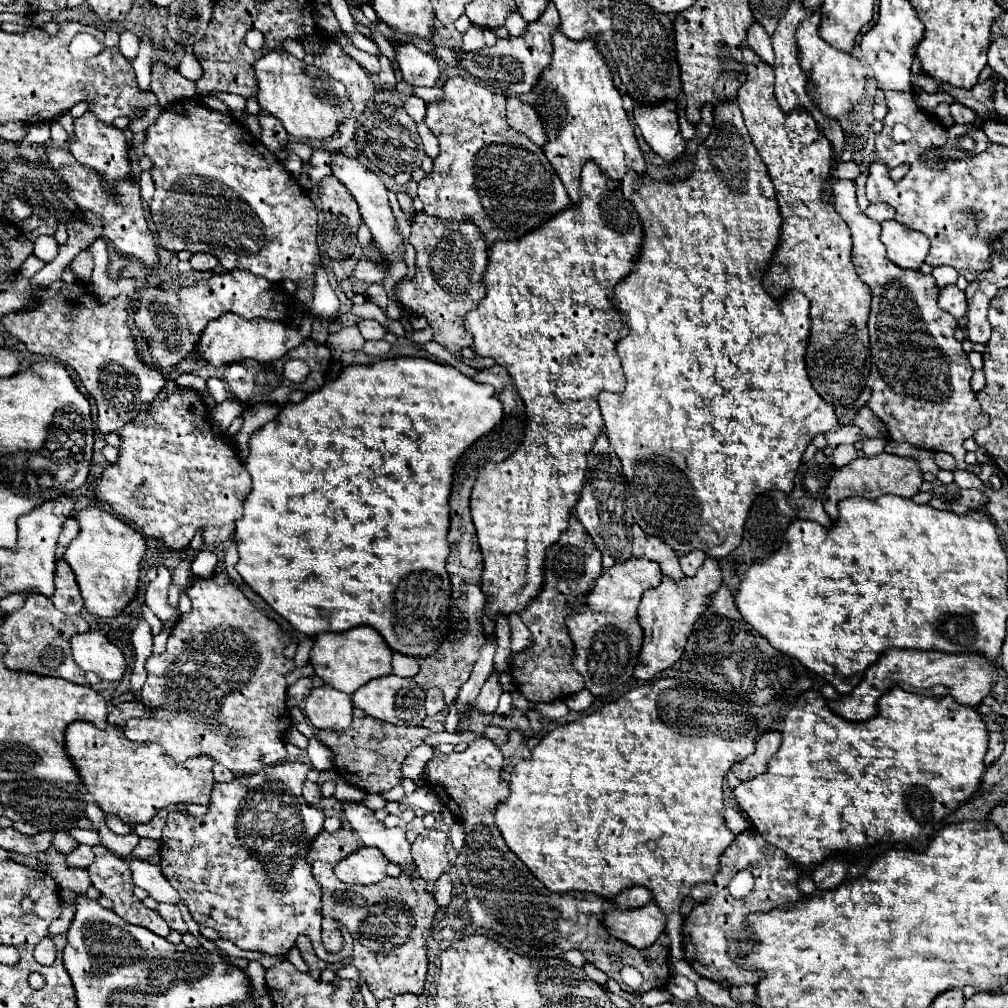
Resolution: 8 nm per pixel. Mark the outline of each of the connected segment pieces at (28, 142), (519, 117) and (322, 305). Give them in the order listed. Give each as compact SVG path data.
M42 122L30 126L34 127L29 127L26 137L18 143L19 156L28 159L28 161L36 159L36 151L32 149L32 145L46 143L51 137L49 123Z
M508 97L506 101L506 121L512 129L524 133L530 141L534 141L538 147L544 147L548 143L548 135L536 115L536 109L518 97Z
M322 259L316 267L316 287L314 287L312 293L314 293L314 301L312 301L310 311L316 317L322 317L326 321L334 321L332 317L336 313L336 307L340 307L340 303L338 303L338 297L336 297L336 293L332 291L330 283L328 283L328 275L326 275Z

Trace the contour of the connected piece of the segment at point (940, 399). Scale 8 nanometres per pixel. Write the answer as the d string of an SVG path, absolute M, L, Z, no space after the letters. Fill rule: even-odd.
M830 173L828 183L824 185L824 201L832 201L836 213L848 223L852 231L852 263L856 267L858 277L872 289L872 311L868 319L870 331L870 349L872 349L872 367L866 379L866 385L872 391L868 407L876 417L886 425L890 441L910 443L916 449L928 451L944 451L950 453L958 469L964 469L966 449L962 447L968 437L972 437L978 429L988 425L988 415L982 411L976 393L970 389L972 365L962 349L962 345L954 339L954 331L958 327L952 315L944 313L938 307L938 287L932 275L924 275L920 271L900 269L886 259L884 245L880 241L880 225L868 219L856 205L856 183L850 179L838 179Z

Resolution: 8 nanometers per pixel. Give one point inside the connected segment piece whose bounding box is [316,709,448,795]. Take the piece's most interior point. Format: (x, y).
(369, 753)

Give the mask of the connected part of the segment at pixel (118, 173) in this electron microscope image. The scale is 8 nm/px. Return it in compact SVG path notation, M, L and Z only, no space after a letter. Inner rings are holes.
M90 111L74 119L74 139L68 145L68 149L82 165L90 165L96 173L100 173L106 187L112 187L116 181L128 177L128 171L132 171L132 163L128 163L130 159L124 131L120 131L114 125L100 123L94 115L90 115Z

